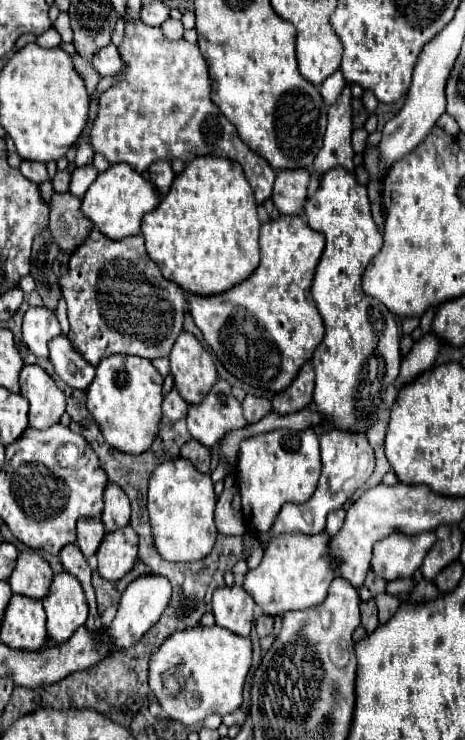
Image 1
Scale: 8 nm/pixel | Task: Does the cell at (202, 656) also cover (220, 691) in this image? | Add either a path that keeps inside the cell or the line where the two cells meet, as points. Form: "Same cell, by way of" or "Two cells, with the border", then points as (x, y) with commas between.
Same cell, by way of (210, 674)

